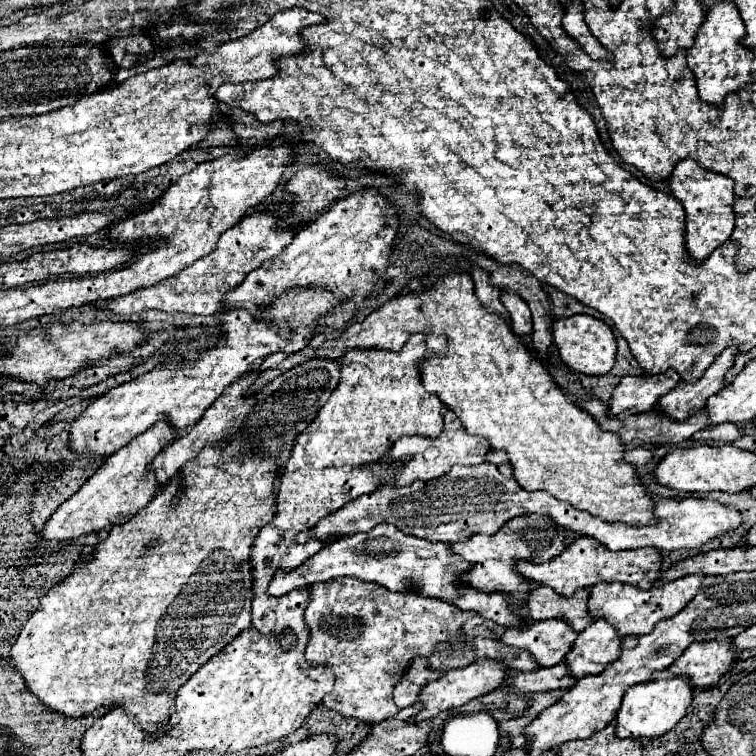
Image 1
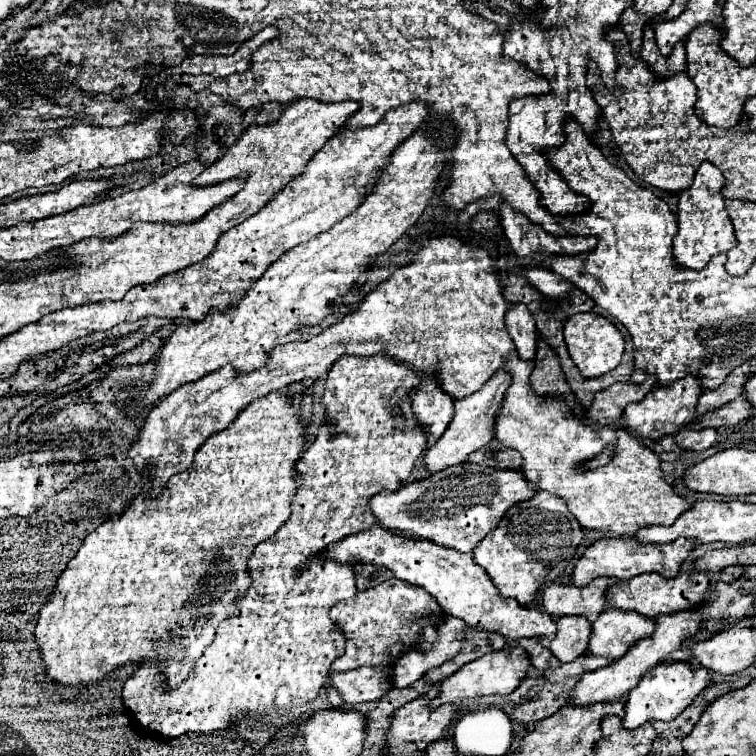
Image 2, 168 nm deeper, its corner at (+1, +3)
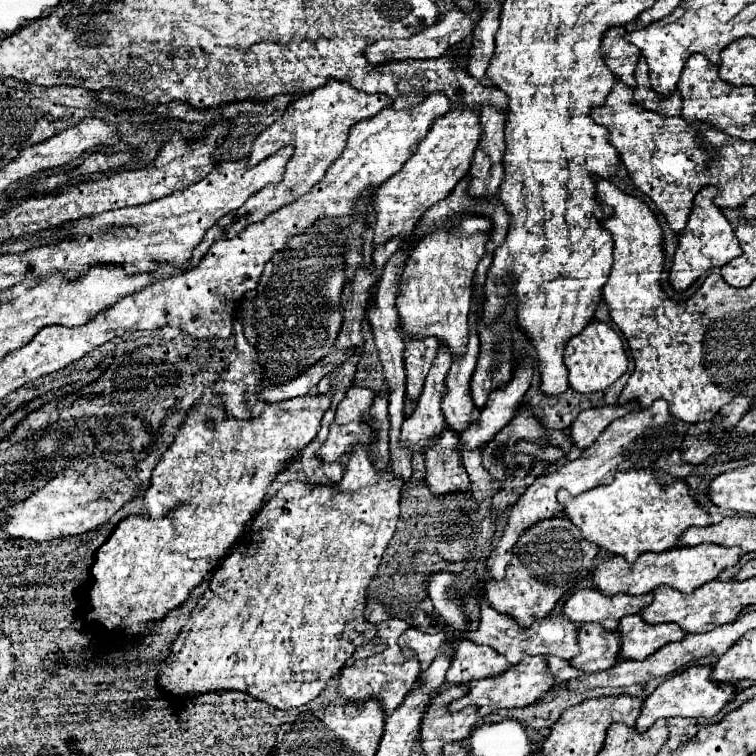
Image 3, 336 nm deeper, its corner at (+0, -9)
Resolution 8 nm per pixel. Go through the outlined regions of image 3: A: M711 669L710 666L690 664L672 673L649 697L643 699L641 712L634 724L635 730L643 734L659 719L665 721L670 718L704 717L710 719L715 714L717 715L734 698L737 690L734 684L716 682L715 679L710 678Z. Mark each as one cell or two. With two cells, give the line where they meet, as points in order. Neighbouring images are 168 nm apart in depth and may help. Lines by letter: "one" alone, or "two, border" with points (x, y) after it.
A: one

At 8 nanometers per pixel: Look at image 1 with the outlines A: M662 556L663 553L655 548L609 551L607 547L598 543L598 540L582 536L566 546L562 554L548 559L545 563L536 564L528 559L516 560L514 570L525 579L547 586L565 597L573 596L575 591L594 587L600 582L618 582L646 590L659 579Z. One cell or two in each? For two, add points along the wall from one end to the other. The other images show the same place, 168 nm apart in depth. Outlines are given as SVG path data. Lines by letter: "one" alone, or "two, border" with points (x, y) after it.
A: one

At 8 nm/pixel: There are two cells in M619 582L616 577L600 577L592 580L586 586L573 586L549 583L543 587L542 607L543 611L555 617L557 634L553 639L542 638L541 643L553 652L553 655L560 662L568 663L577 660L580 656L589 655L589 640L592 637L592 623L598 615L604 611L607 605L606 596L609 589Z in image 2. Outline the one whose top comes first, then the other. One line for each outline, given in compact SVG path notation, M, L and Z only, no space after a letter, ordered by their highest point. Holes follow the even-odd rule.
M600 577L586 586L549 583L543 587L541 599L543 611L555 618L585 616L590 623L593 623L608 607L606 596L609 589L618 582L619 578L616 577Z
M564 616L555 619L557 634L553 639L542 638L541 643L553 652L560 662L568 663L589 655L589 640L593 626L585 616Z

